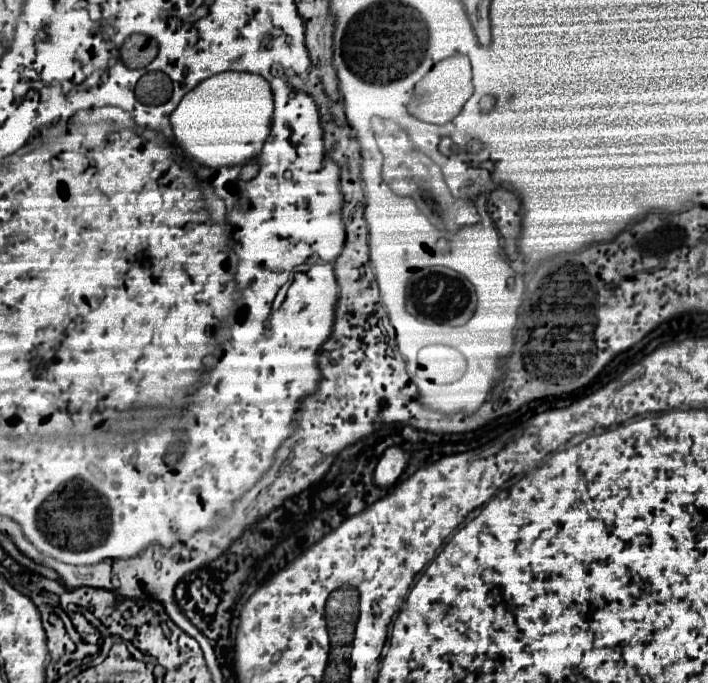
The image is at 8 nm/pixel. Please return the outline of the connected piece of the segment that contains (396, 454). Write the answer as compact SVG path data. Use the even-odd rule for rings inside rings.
M399 446L387 448L383 458L379 460L379 466L375 468L375 484L379 488L393 486L399 480L403 468L405 468L405 454L403 454L403 450Z

